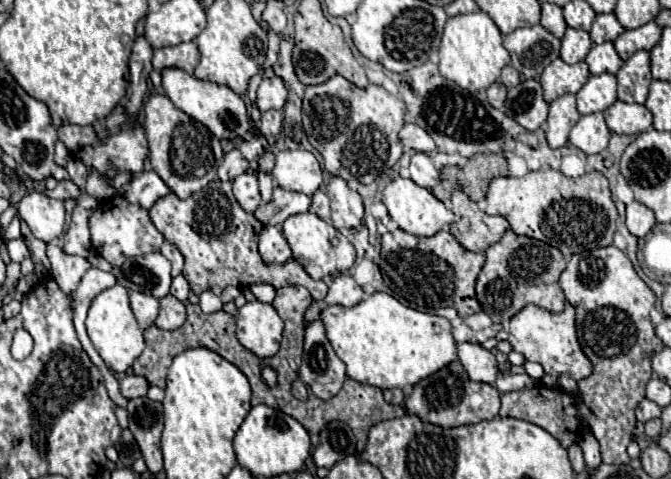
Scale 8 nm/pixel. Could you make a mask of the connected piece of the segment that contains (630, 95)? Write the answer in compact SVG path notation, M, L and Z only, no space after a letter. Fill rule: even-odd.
M639 51L629 57L623 67L617 71L617 97L625 103L645 103L649 85L651 85L651 69L649 69L649 51Z

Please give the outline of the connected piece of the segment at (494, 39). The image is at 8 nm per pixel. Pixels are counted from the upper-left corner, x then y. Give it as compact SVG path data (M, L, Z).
M479 11L449 17L439 47L439 71L445 79L455 81L467 91L479 91L493 85L505 65L509 65L509 53L501 45L501 31L487 13Z

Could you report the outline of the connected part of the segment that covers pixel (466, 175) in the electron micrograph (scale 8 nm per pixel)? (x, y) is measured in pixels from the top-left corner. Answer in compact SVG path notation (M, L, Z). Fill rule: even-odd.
M493 153L491 155L475 155L461 169L459 183L461 183L461 189L473 201L483 201L489 181L499 175L509 175L507 161L503 159L503 155L493 155Z

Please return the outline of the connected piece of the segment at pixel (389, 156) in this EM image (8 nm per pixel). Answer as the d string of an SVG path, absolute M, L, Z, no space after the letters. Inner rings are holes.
M335 75L321 85L309 85L305 89L303 113L309 143L323 155L325 169L331 175L341 175L345 181L357 179L371 183L401 157L397 133L405 123L405 105L397 95L387 93L379 85L359 89L345 77Z

